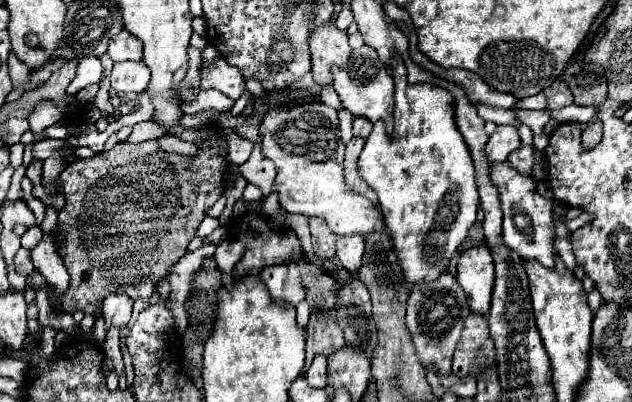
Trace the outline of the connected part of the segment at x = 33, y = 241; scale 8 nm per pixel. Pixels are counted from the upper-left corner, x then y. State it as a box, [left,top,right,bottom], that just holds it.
[21,227,43,250]

